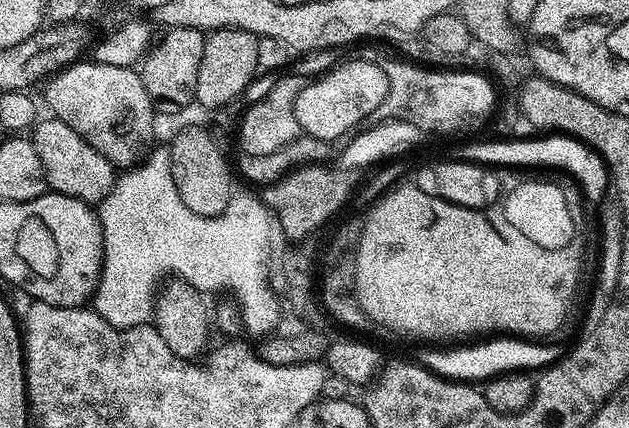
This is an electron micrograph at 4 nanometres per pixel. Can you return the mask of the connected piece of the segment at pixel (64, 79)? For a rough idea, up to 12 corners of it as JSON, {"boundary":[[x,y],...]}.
{"boundary":[[79,61],[45,83],[53,118],[139,162],[155,104],[134,67]]}

